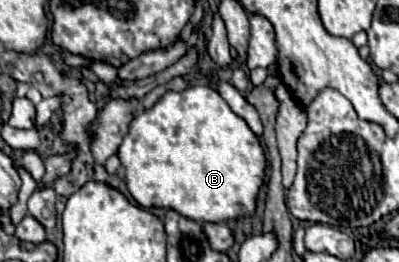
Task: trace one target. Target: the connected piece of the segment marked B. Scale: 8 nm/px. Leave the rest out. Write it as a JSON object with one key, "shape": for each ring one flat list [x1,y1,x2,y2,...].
{"shape":[[193,85,181,93,167,91,151,109,137,113,129,125,129,133,119,145,117,157,125,169,127,189,141,207,173,209,179,215,201,223,223,223,227,219,251,215,267,165,259,139,209,85]]}

